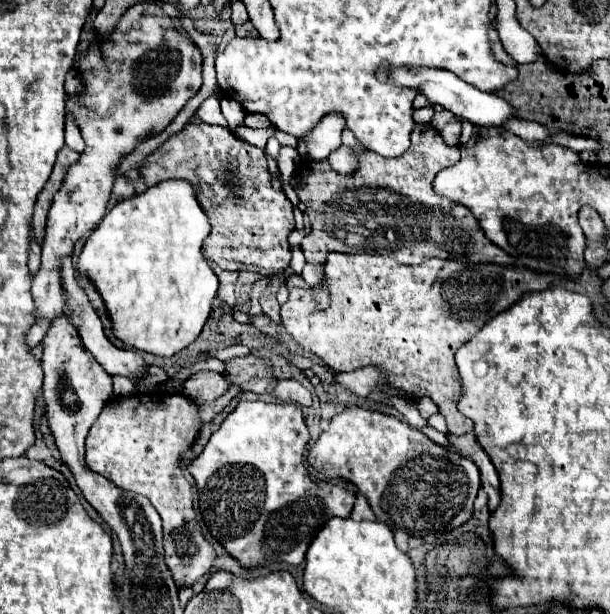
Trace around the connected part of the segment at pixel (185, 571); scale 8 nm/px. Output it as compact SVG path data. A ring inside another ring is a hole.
M153 391L149 395L133 395L133 397L115 397L111 399L97 421L91 425L87 433L87 453L85 463L91 471L101 473L111 483L115 483L123 491L133 491L145 495L157 513L163 519L163 547L165 547L165 563L173 575L173 581L179 589L193 587L197 579L207 575L215 561L215 549L201 533L201 525L197 521L197 513L193 511L193 485L187 481L181 469L181 455L193 445L195 437L201 431L199 405L191 401L183 393L165 393Z

